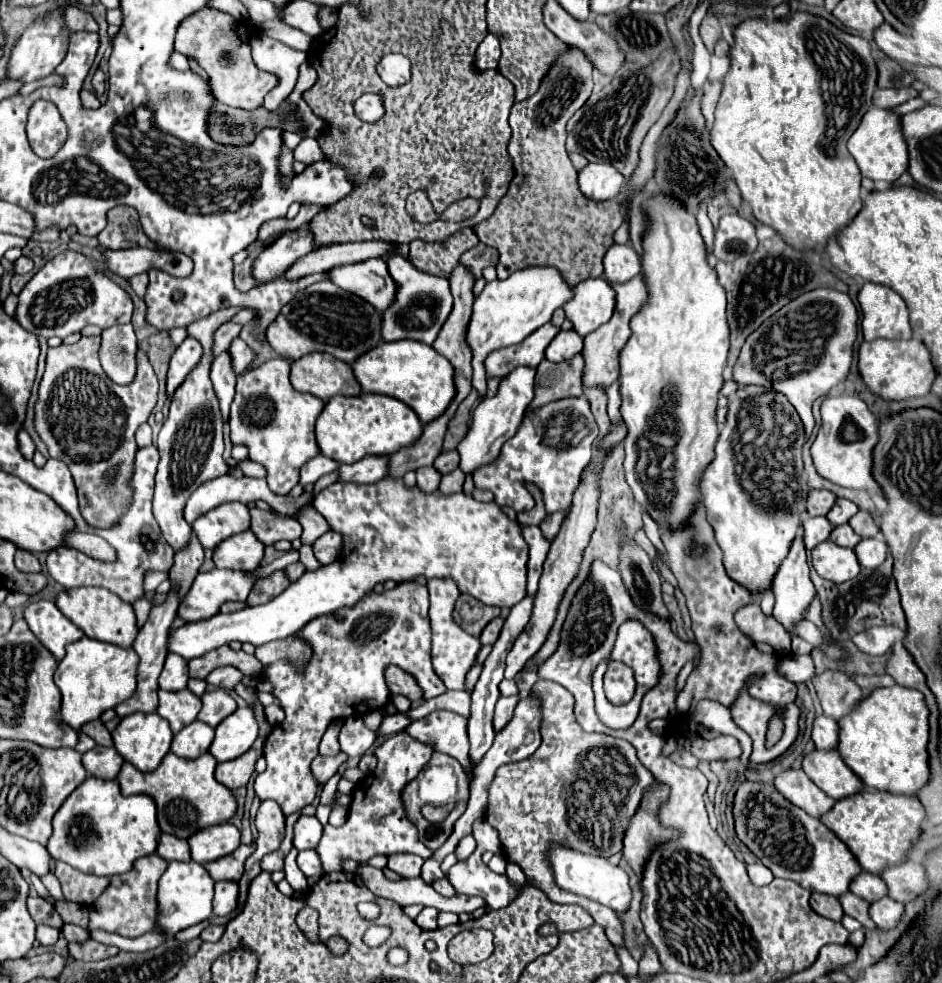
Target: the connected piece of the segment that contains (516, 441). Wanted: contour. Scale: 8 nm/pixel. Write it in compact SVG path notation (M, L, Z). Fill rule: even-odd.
M568 397L546 403L524 415L518 433L502 445L498 459L472 473L474 485L494 493L494 501L500 507L508 505L514 511L530 511L534 507L534 499L526 489L526 483L534 483L542 491L546 513L568 509L572 493L580 483L580 473L592 459L590 445L596 437L598 425L586 397ZM496 465L502 465L502 469L496 469Z

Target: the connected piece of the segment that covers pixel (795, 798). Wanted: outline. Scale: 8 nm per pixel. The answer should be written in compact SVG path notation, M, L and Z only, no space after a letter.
M786 769L774 779L774 787L796 807L804 809L812 817L822 817L832 805L834 799L818 789L802 769Z

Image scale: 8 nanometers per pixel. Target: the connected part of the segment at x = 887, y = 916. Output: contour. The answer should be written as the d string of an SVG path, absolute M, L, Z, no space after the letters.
M882 897L882 899L874 901L874 903L870 903L870 909L868 909L870 919L872 919L878 927L882 927L882 929L896 927L896 925L900 923L902 911L904 911L902 903L892 901L890 897Z

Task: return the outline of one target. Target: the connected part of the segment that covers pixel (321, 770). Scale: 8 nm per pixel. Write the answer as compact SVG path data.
M340 751L338 755L330 755L330 757L326 757L326 755L318 755L314 761L312 761L312 773L314 773L314 777L316 777L316 781L320 783L320 785L324 785L336 771L338 771L338 767L346 761L348 757Z

